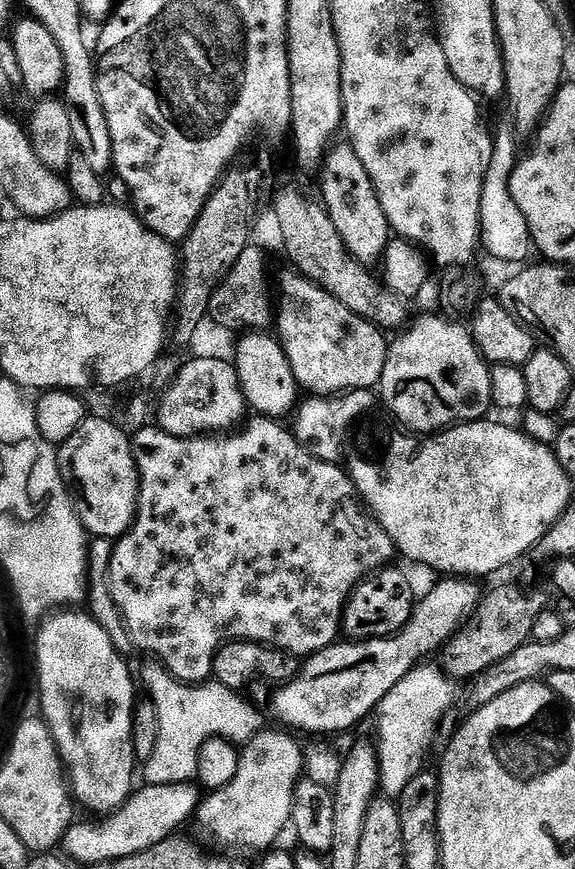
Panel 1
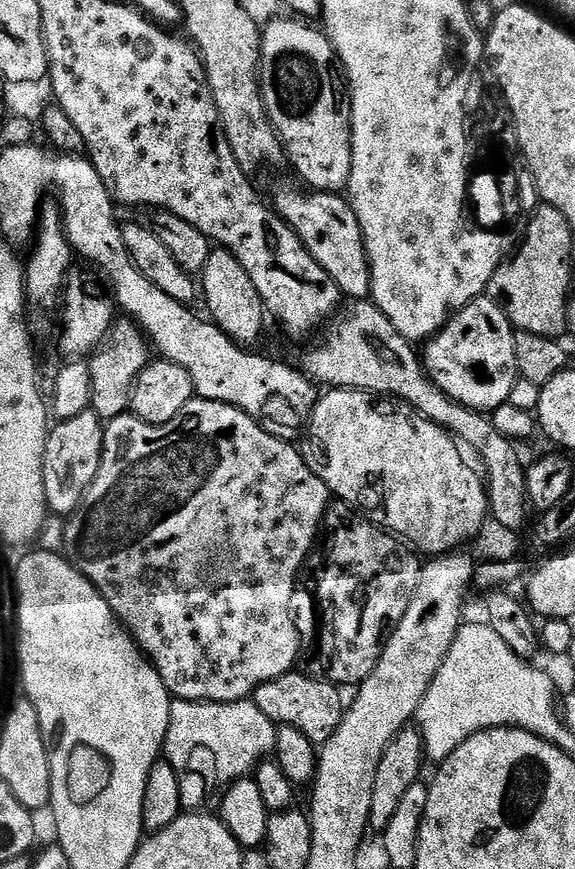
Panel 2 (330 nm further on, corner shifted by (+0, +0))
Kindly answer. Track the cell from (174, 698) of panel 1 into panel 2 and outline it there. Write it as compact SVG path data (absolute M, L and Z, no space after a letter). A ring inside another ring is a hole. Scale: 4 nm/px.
M255 699L237 700L235 704L210 704L190 700L176 700L170 714L170 726L164 739L163 755L180 779L180 794L185 801L192 800L204 784L212 788L215 784L227 786L233 780L247 777L265 759L276 751L277 725L272 723L262 710L258 710Z

